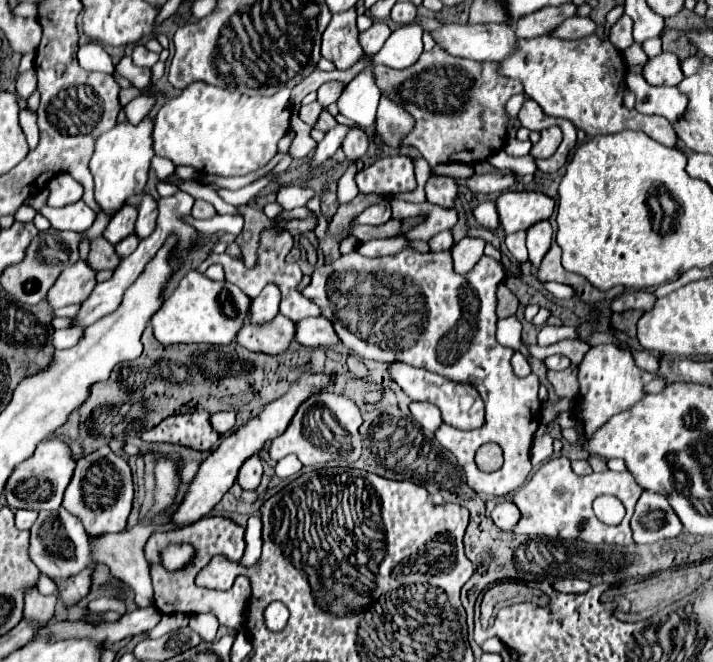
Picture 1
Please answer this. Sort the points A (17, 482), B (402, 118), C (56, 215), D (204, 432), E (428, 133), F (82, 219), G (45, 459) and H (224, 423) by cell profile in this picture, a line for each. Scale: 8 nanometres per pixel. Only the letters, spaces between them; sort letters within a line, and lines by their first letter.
A G
B
C F
D
E
H

